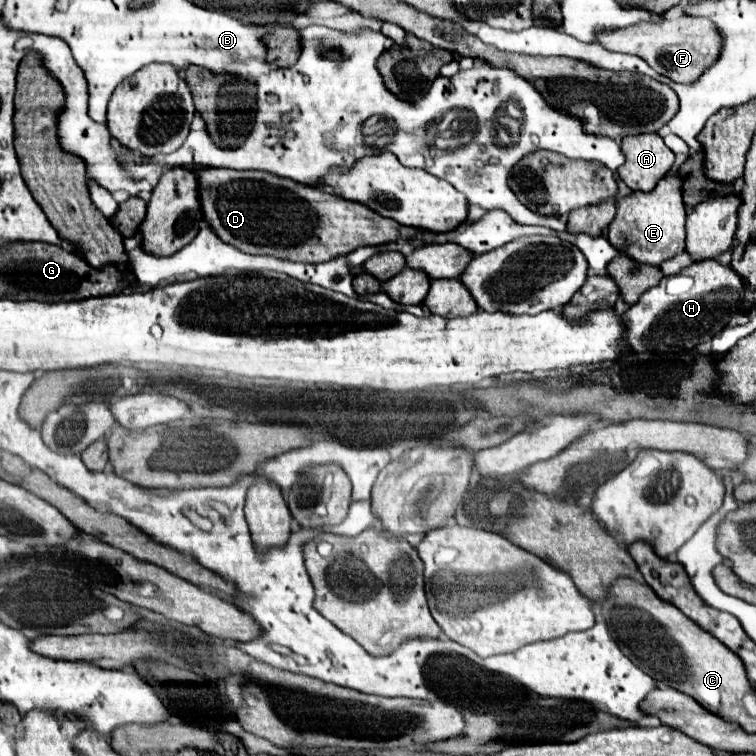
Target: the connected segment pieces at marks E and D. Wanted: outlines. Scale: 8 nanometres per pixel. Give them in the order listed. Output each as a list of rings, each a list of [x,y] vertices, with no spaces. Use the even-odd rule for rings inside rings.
[[[671,172],[651,192],[631,192],[619,198],[617,216],[609,224],[607,240],[637,264],[661,266],[661,262],[681,254],[685,248],[685,216],[681,180]]]
[[[199,168],[197,192],[211,230],[247,254],[279,256],[293,262],[325,262],[359,246],[381,246],[399,238],[399,224],[371,208],[321,188],[305,186],[269,172]]]

